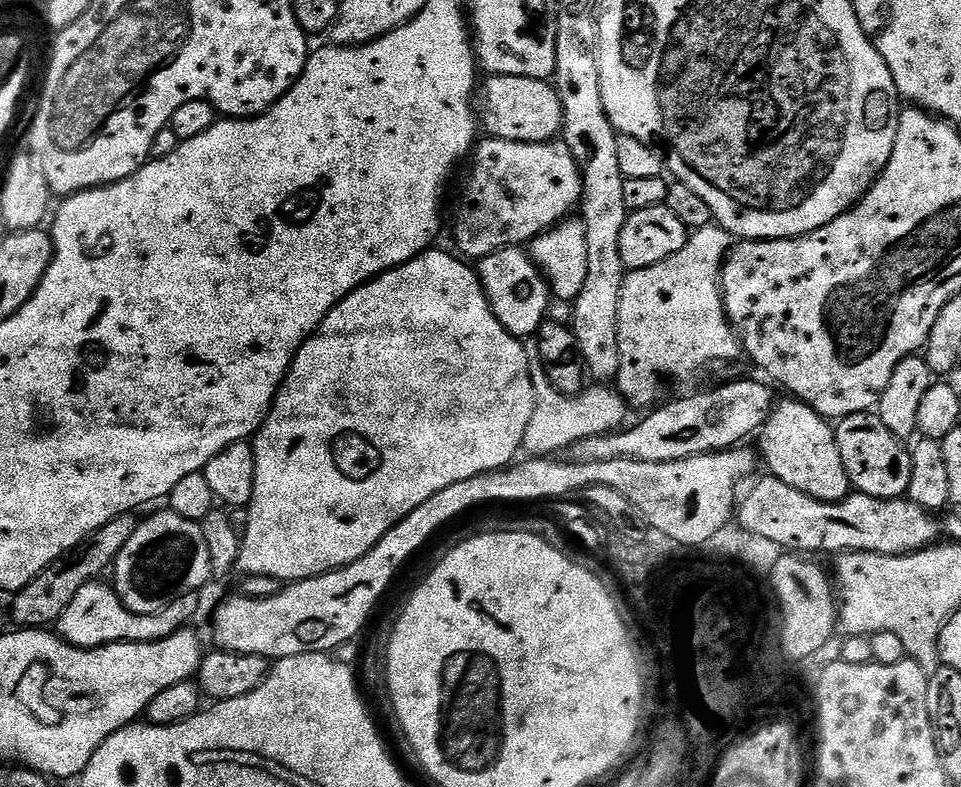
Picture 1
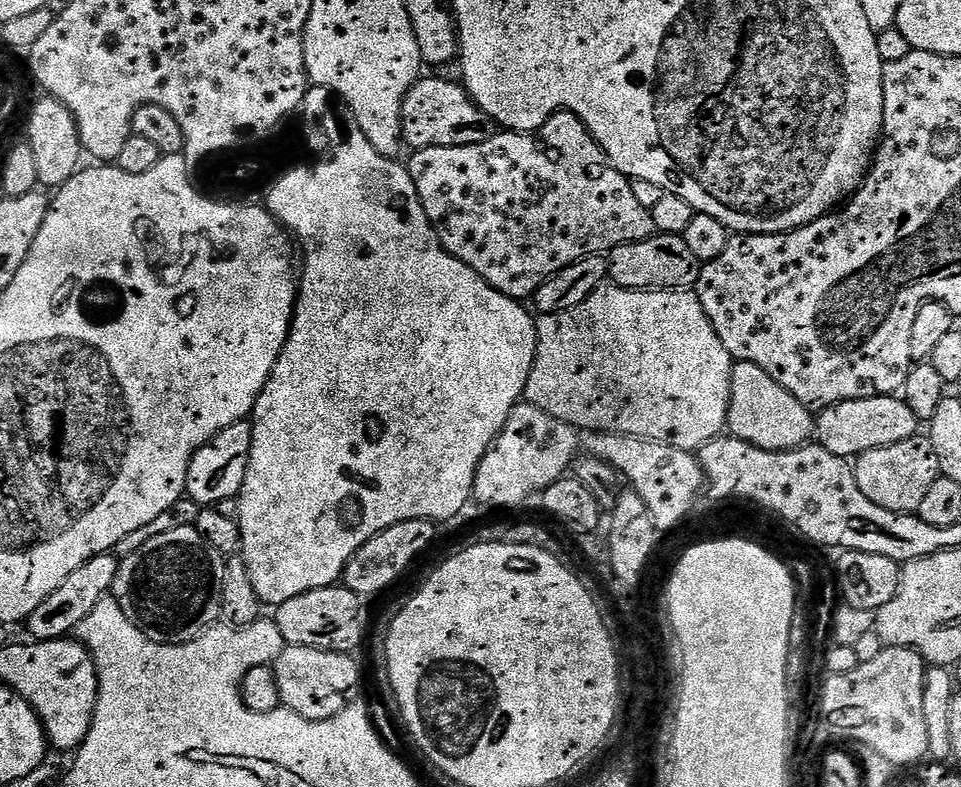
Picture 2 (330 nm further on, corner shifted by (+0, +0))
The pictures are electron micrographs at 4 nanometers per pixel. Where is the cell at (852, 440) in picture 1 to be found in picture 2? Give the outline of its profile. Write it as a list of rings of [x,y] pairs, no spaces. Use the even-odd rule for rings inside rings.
[[[917,434],[902,442],[894,442],[894,446],[878,446],[855,457],[854,471],[858,490],[874,502],[874,506],[882,506],[882,510],[895,512],[919,513],[922,501],[931,484],[940,475],[938,458],[934,454],[934,446],[927,435]]]

